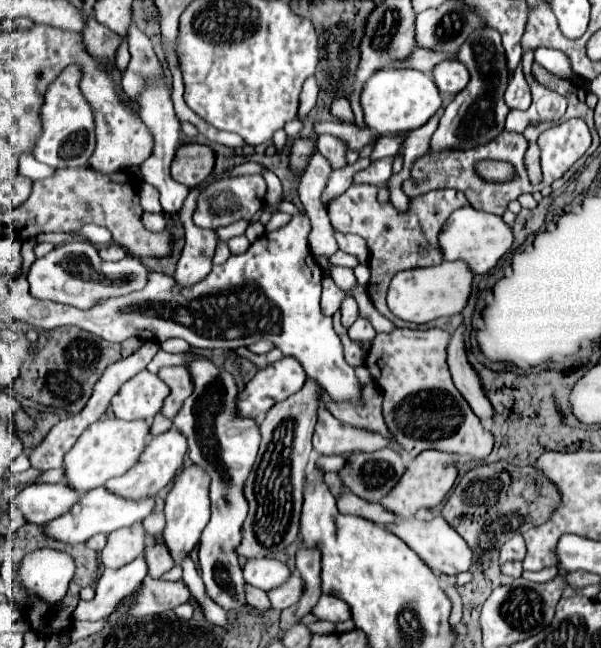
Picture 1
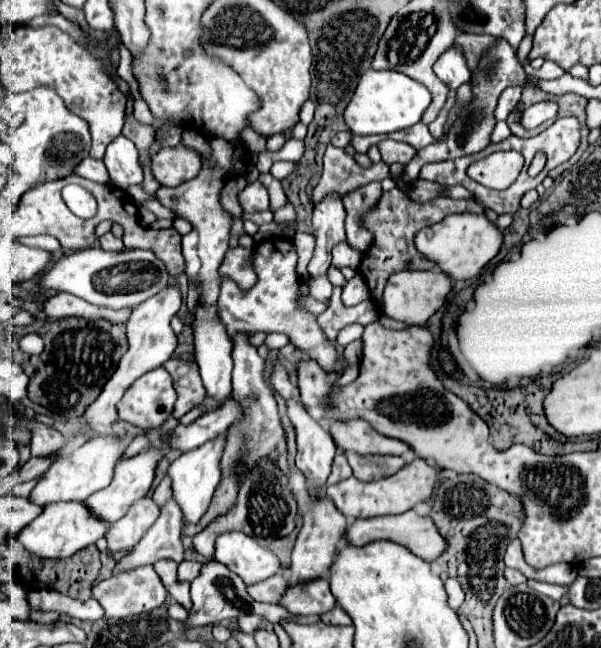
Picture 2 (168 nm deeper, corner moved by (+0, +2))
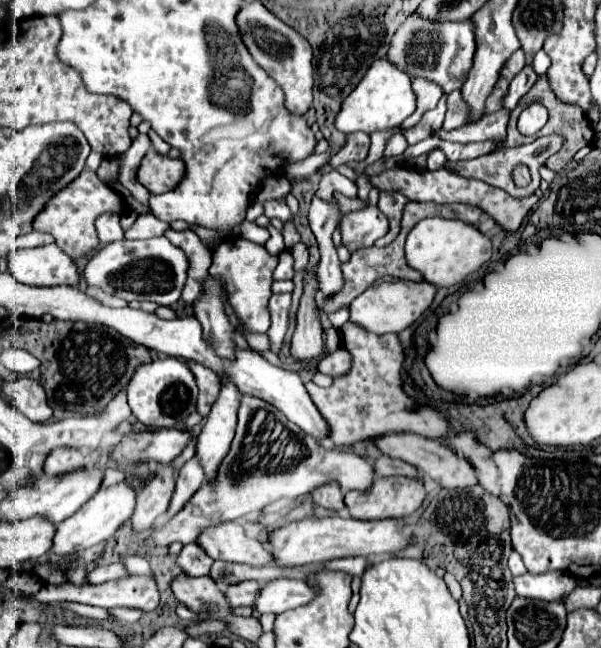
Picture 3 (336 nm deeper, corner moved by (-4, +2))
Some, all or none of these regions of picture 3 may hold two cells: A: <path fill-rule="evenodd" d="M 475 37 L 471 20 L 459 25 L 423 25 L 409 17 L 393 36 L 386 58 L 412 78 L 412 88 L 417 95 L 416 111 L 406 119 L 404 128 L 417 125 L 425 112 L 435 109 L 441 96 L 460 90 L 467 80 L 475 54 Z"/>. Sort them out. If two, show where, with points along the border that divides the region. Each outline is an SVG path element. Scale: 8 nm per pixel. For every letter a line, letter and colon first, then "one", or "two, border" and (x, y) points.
A: two, border (412, 78), (415, 75), (428, 78), (434, 81), (444, 92)

